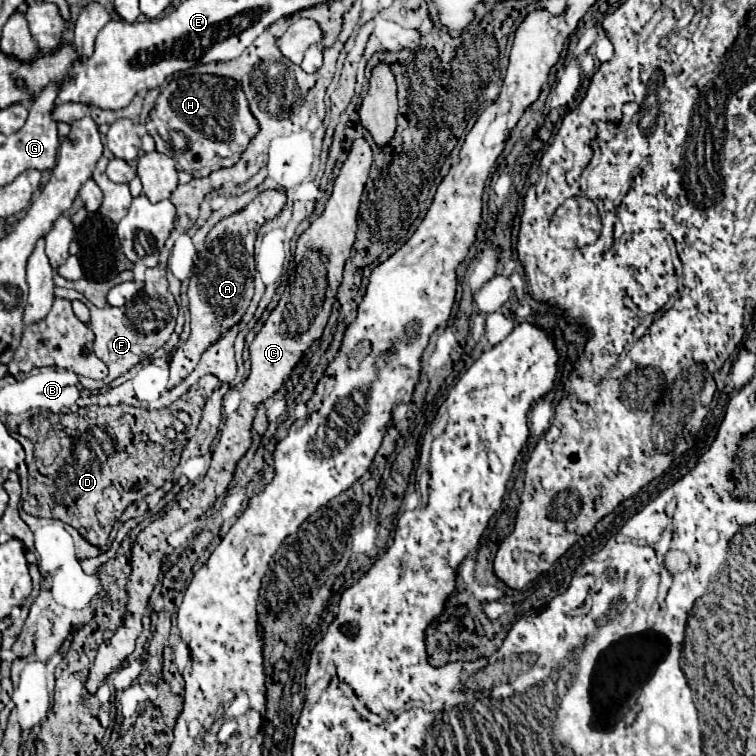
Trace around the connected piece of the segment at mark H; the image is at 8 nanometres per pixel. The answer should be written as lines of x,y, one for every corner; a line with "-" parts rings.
184,75
164,85
154,109
146,119
146,131
156,141
156,149
176,161
180,171
188,171
194,177
206,177
222,167
232,167
240,161
252,137
258,133
258,121
250,115
248,99
242,85
230,77
220,75

